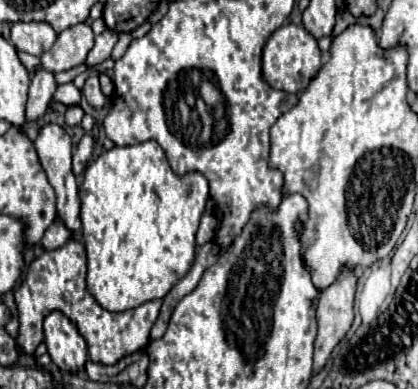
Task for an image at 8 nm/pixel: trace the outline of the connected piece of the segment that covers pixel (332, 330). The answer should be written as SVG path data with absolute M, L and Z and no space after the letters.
M341 269L339 279L321 291L317 305L319 333L315 339L313 373L325 369L335 345L345 337L353 323L353 299L357 277L349 269Z

